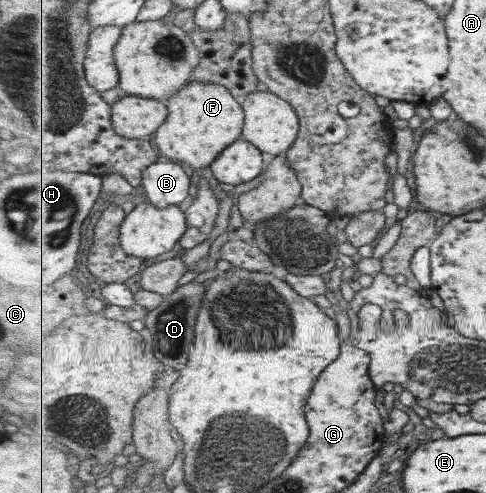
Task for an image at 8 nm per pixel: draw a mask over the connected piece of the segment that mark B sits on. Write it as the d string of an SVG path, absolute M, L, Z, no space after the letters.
M161 159L143 172L142 188L145 198L157 208L171 204L185 206L189 198L192 178L182 163Z

